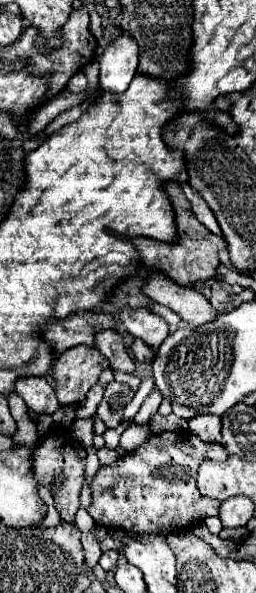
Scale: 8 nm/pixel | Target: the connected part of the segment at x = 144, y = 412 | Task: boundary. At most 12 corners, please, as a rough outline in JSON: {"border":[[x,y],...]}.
{"border":[[151,392],[141,404],[135,422],[149,422],[163,396]]}

